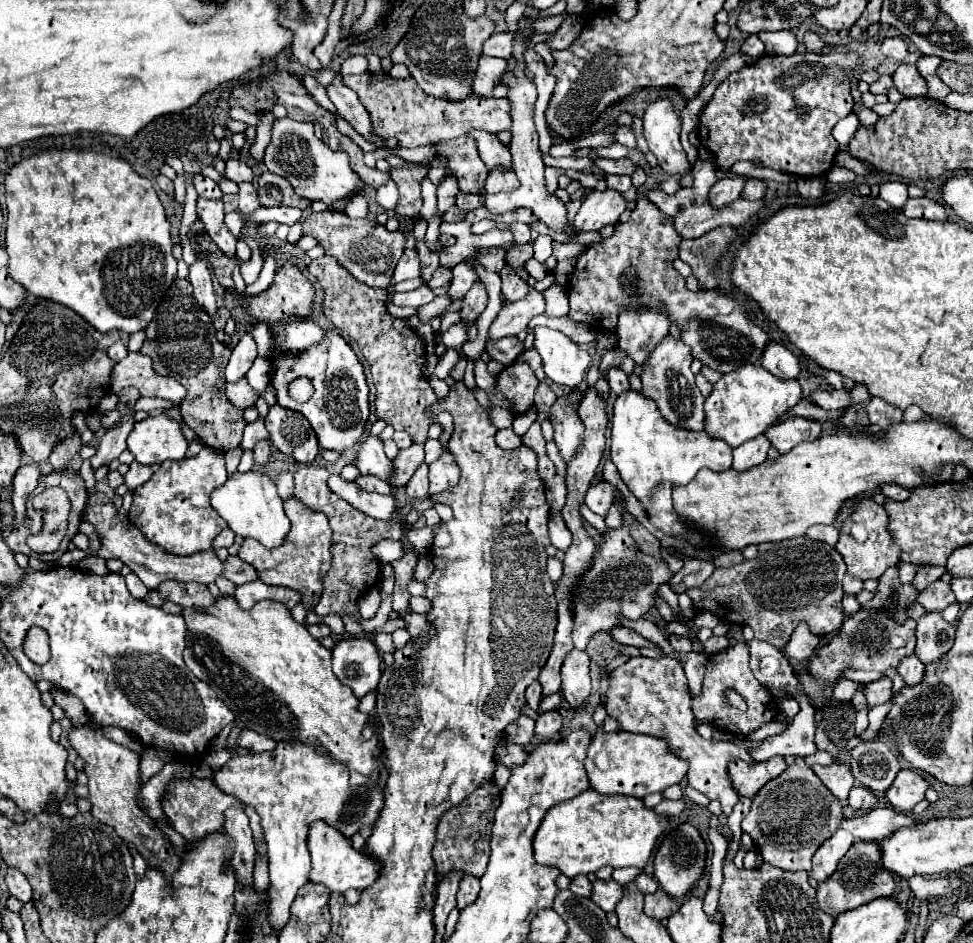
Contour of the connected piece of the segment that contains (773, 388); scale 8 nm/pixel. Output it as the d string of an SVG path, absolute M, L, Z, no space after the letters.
M744 364L736 372L724 374L716 384L712 394L706 398L706 432L714 438L724 440L728 446L736 448L754 436L764 434L782 414L802 400L802 388L798 380L780 380L768 370L752 364Z

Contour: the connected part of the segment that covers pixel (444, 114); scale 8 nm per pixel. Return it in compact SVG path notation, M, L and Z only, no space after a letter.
M364 72L358 76L344 76L344 84L350 86L372 120L372 134L388 140L396 138L402 148L416 148L424 144L438 144L440 140L458 138L468 134L472 128L502 132L512 128L510 120L510 102L506 98L480 98L476 94L468 100L436 100L422 92L414 78L392 78L386 72L374 74Z

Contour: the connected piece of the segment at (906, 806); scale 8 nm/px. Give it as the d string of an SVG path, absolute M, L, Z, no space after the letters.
M900 770L892 786L886 790L886 800L894 810L910 812L920 800L930 784L916 770Z

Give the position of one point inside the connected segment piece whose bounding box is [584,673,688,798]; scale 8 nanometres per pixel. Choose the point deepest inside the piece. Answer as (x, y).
(638, 764)

